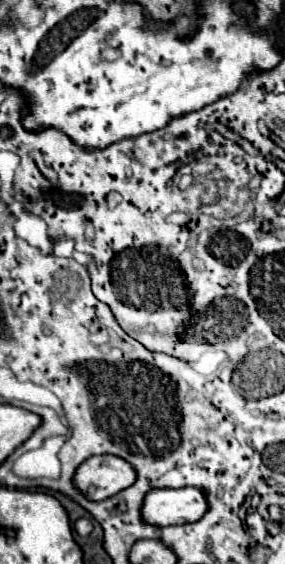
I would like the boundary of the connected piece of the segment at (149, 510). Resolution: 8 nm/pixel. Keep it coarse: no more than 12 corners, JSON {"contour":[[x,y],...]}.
{"contour":[[156,488],[142,522],[188,524],[206,514],[198,488]]}

